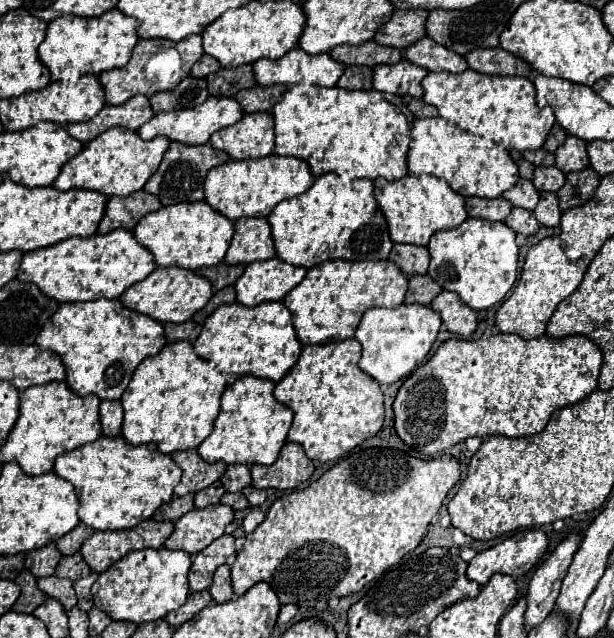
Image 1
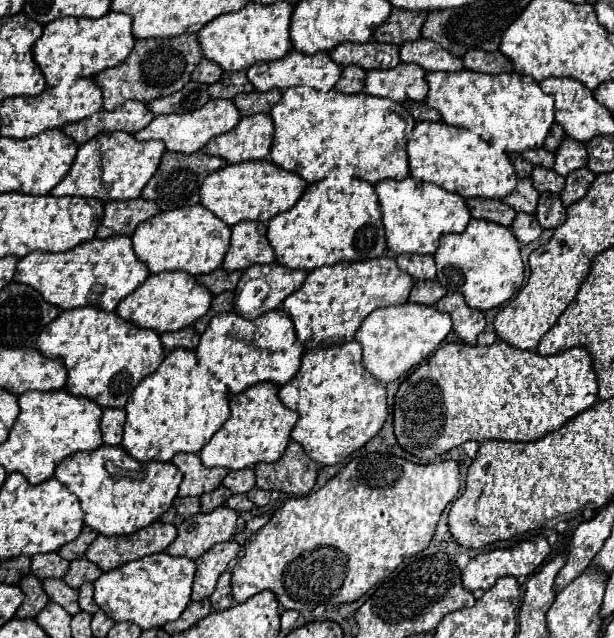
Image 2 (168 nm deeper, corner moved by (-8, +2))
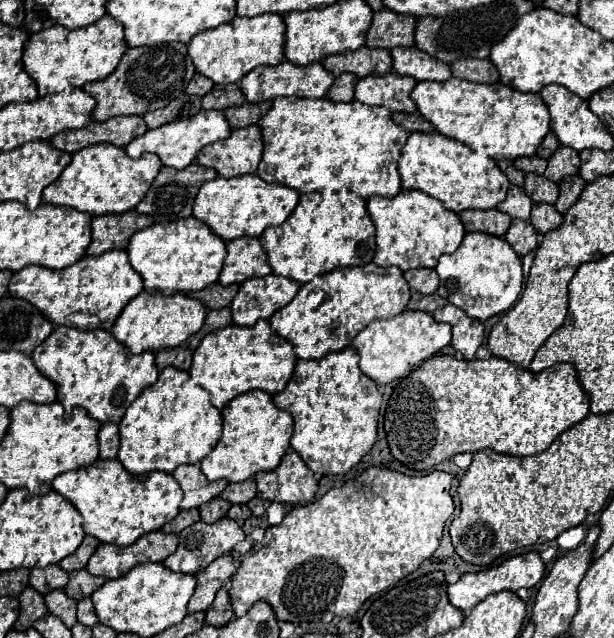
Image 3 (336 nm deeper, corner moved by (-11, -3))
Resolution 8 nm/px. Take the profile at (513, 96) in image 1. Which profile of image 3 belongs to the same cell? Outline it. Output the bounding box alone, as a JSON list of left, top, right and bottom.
[410,79,550,161]

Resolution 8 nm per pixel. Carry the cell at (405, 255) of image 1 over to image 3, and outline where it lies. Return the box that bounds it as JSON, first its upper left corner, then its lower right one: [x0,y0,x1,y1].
[404,269,438,295]

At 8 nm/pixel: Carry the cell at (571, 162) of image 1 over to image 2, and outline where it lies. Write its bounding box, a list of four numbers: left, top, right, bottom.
[553,138,587,176]

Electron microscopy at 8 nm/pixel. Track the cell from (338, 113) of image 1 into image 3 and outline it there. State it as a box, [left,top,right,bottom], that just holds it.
[256,97,408,199]

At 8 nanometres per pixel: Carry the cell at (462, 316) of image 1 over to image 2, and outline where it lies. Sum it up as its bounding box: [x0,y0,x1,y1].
[437,292,485,344]

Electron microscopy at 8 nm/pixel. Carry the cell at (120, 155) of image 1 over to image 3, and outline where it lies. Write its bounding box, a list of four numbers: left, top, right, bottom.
[42,145,162,217]

